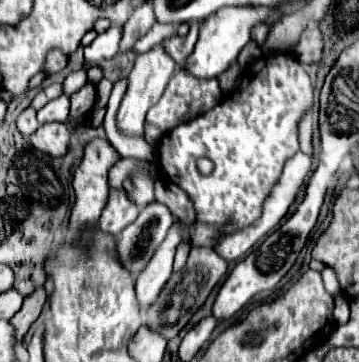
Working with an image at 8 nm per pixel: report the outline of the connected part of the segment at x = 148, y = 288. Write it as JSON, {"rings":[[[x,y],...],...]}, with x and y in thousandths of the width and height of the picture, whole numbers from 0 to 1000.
{"rings":[[[493,610],[476,622],[471,649],[460,655],[454,677],[443,677],[432,704],[421,710],[409,743],[382,765],[376,804],[382,804],[382,831],[387,831],[393,859],[409,859],[432,837],[432,820],[443,820],[443,809],[454,804],[454,787],[476,765],[487,688],[504,666],[499,638],[504,638],[504,616]]]}

